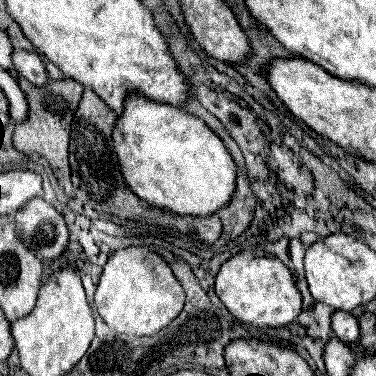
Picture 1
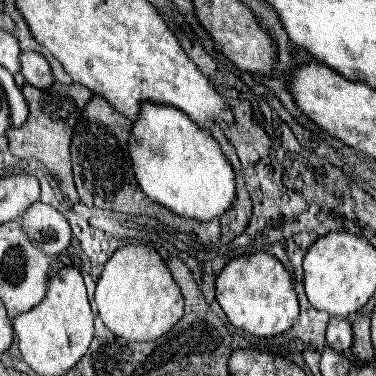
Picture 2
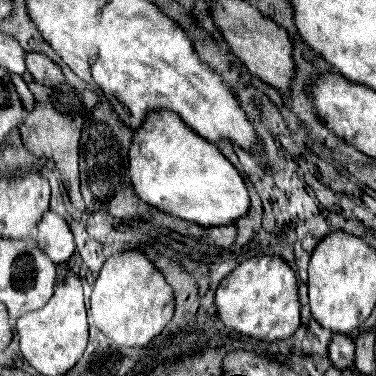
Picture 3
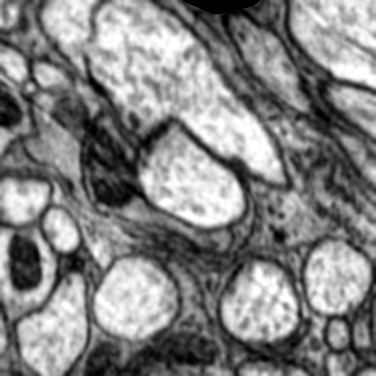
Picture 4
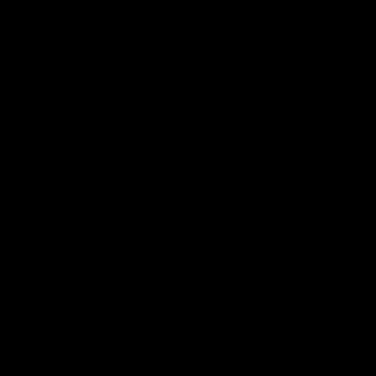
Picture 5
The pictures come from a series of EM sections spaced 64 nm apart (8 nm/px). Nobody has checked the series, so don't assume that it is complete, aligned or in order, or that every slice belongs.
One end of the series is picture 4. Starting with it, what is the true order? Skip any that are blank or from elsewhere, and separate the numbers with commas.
4, 3, 2, 1

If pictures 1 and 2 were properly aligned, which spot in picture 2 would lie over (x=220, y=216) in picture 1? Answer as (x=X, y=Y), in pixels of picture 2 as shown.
(x=217, y=215)

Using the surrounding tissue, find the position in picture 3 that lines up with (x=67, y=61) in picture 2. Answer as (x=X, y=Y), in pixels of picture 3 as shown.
(x=67, y=60)

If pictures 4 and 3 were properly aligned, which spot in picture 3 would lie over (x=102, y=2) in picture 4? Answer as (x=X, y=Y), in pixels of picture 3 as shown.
(x=105, y=6)

